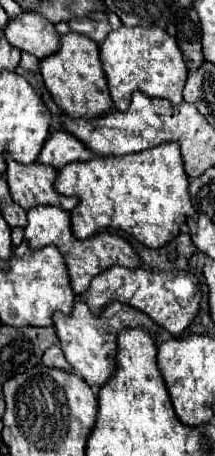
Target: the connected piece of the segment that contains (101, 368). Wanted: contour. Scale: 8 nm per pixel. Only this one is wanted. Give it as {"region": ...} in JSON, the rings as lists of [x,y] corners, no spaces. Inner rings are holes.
{"region":[[[77,299],[73,305],[73,313],[65,315],[65,313],[53,313],[53,325],[59,337],[59,345],[65,353],[65,359],[71,363],[73,371],[83,377],[89,385],[103,385],[115,371],[113,359],[115,359],[115,339],[119,335],[121,329],[127,327],[143,327],[147,329],[153,337],[157,337],[163,329],[159,325],[155,325],[145,313],[123,305],[119,301],[111,301],[107,303],[103,309],[99,309],[99,313],[91,313],[91,309],[87,307],[85,301]]]}

